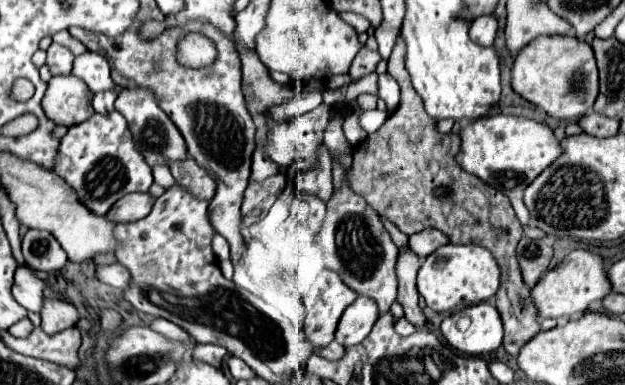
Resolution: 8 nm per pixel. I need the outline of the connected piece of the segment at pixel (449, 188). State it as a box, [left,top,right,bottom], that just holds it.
[348,34,540,356]

